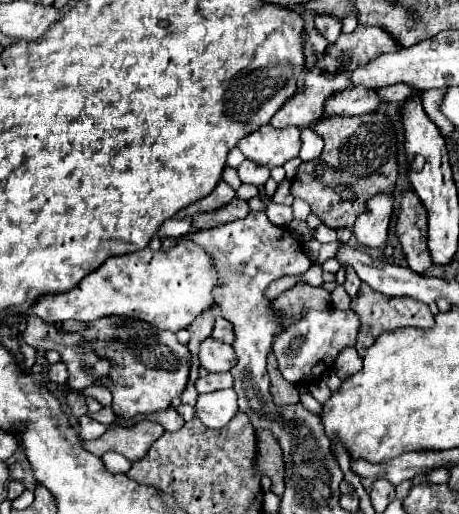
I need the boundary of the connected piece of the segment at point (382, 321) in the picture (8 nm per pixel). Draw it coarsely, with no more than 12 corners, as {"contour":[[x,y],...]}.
{"contour":[[365,282],[351,300],[361,320],[355,350],[365,354],[381,332],[431,328],[427,304],[383,296]]}

